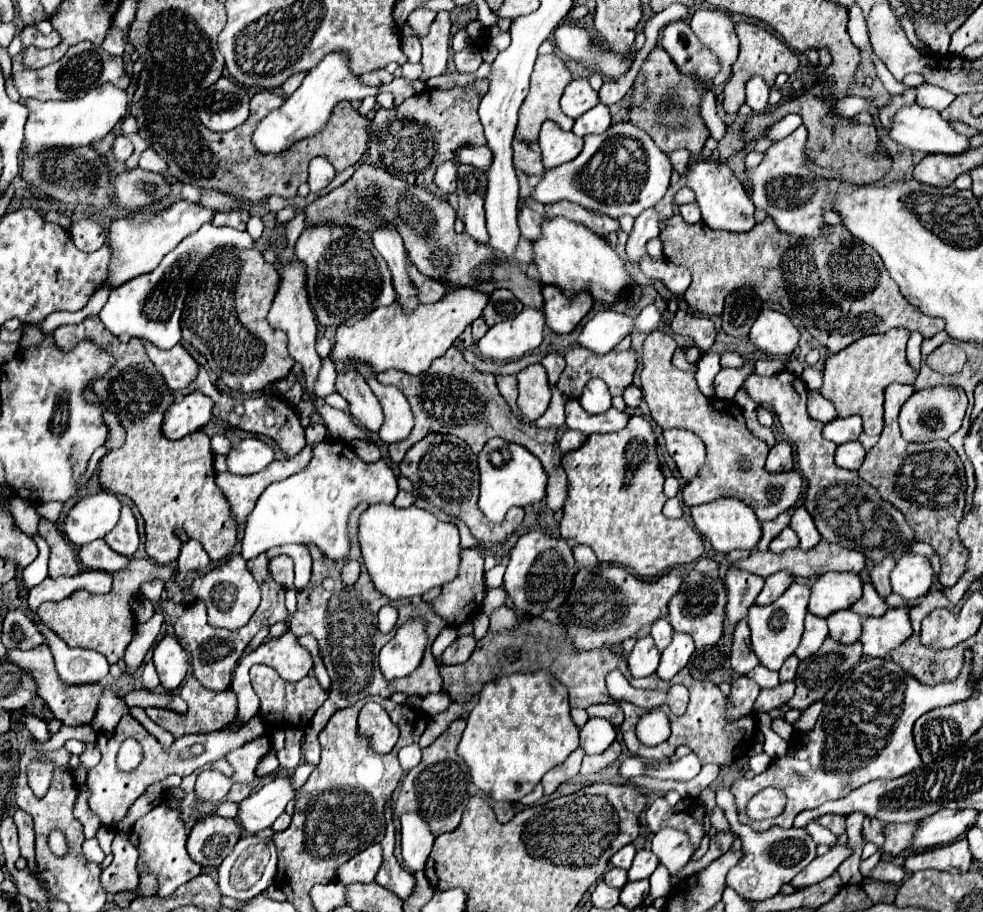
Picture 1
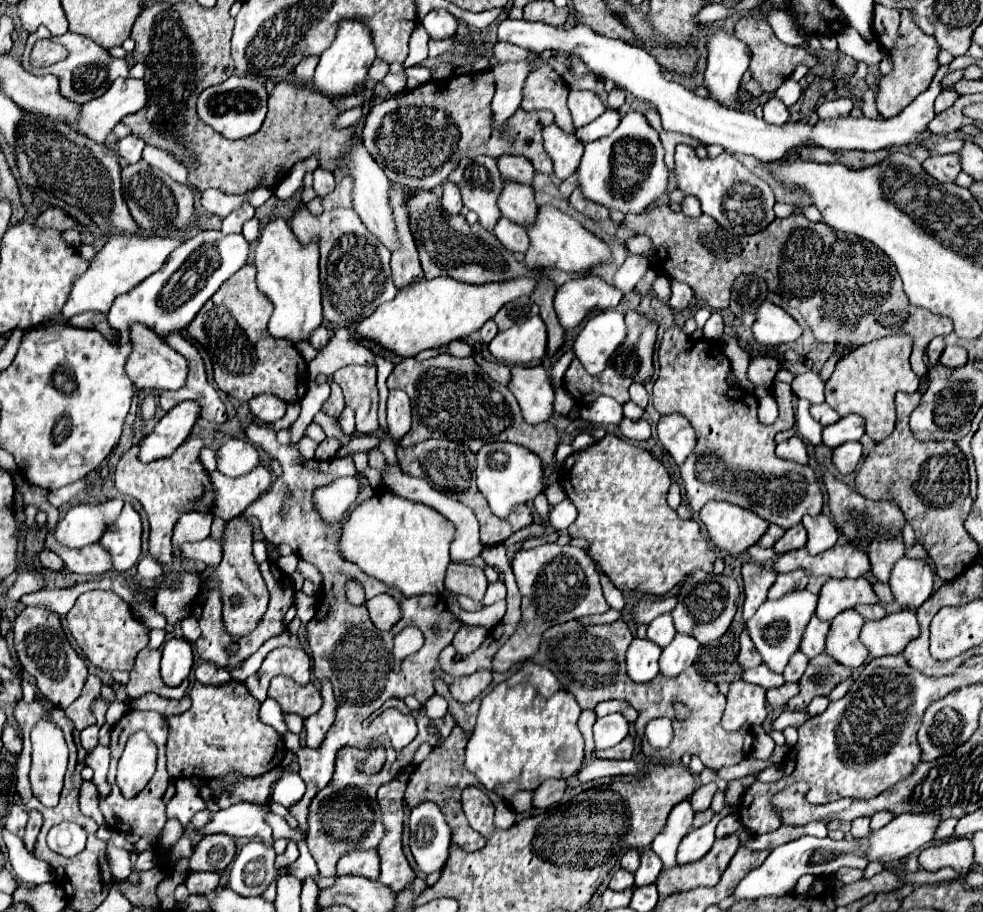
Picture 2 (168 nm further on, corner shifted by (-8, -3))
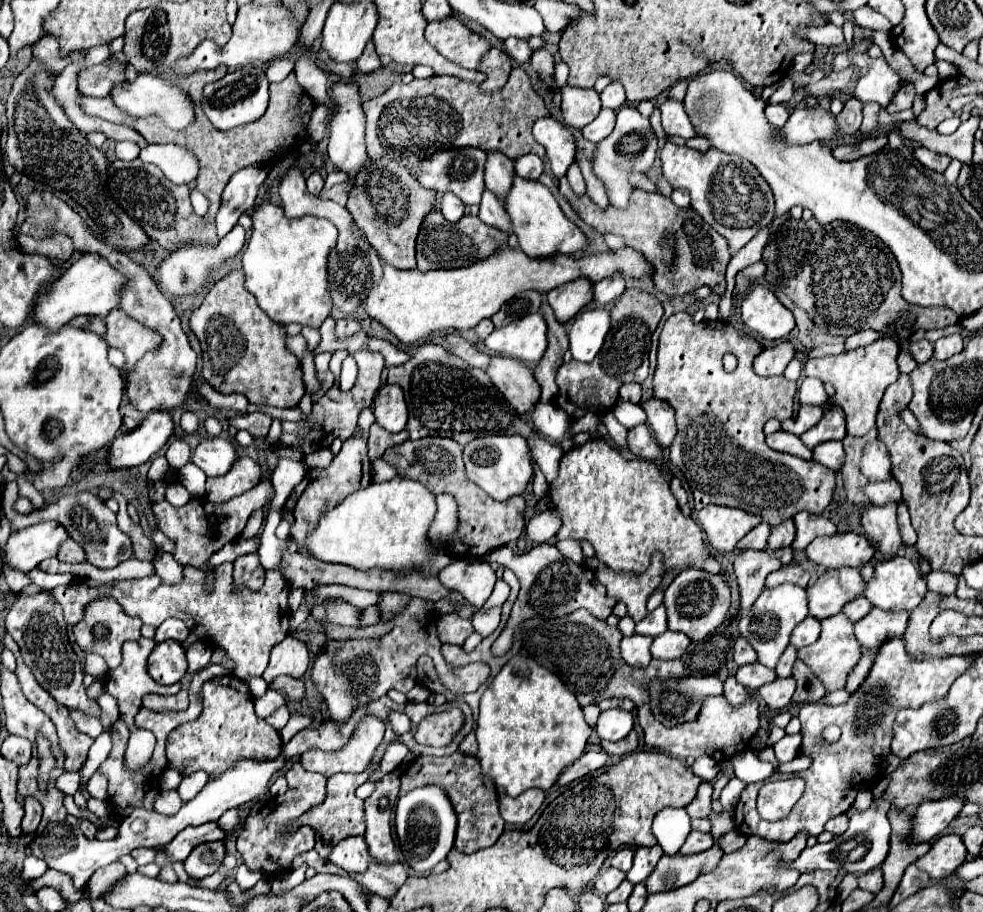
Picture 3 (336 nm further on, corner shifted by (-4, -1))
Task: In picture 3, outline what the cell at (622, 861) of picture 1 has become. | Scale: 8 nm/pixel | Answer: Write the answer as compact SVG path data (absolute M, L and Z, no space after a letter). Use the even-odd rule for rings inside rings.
M622 848L614 854L612 858L612 866L622 870L622 872L628 872L632 868L632 858L634 858L634 850L632 848Z

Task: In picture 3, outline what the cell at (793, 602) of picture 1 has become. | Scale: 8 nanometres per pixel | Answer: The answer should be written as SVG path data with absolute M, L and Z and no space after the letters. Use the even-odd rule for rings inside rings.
M782 584L782 586L776 586L776 588L764 588L760 592L760 596L756 598L756 602L752 604L752 608L742 614L742 618L738 622L738 632L756 650L758 662L768 666L768 668L774 668L778 658L780 658L780 654L788 646L788 638L790 638L792 630L806 616L808 616L808 598L806 598L804 588L798 588L794 584Z

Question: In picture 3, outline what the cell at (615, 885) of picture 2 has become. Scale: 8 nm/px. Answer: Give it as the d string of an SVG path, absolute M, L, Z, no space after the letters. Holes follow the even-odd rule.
M608 868L606 872L602 872L600 876L596 876L594 880L594 890L602 896L610 894L612 890L616 890L620 886L620 882L626 878L626 874L622 870L616 870L616 868Z

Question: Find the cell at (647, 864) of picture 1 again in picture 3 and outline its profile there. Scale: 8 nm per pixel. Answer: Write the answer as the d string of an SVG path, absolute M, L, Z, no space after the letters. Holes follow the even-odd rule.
M640 846L634 854L634 864L632 864L630 872L626 874L626 880L630 880L632 884L644 882L652 874L652 870L658 864L662 854L664 852L660 846Z

